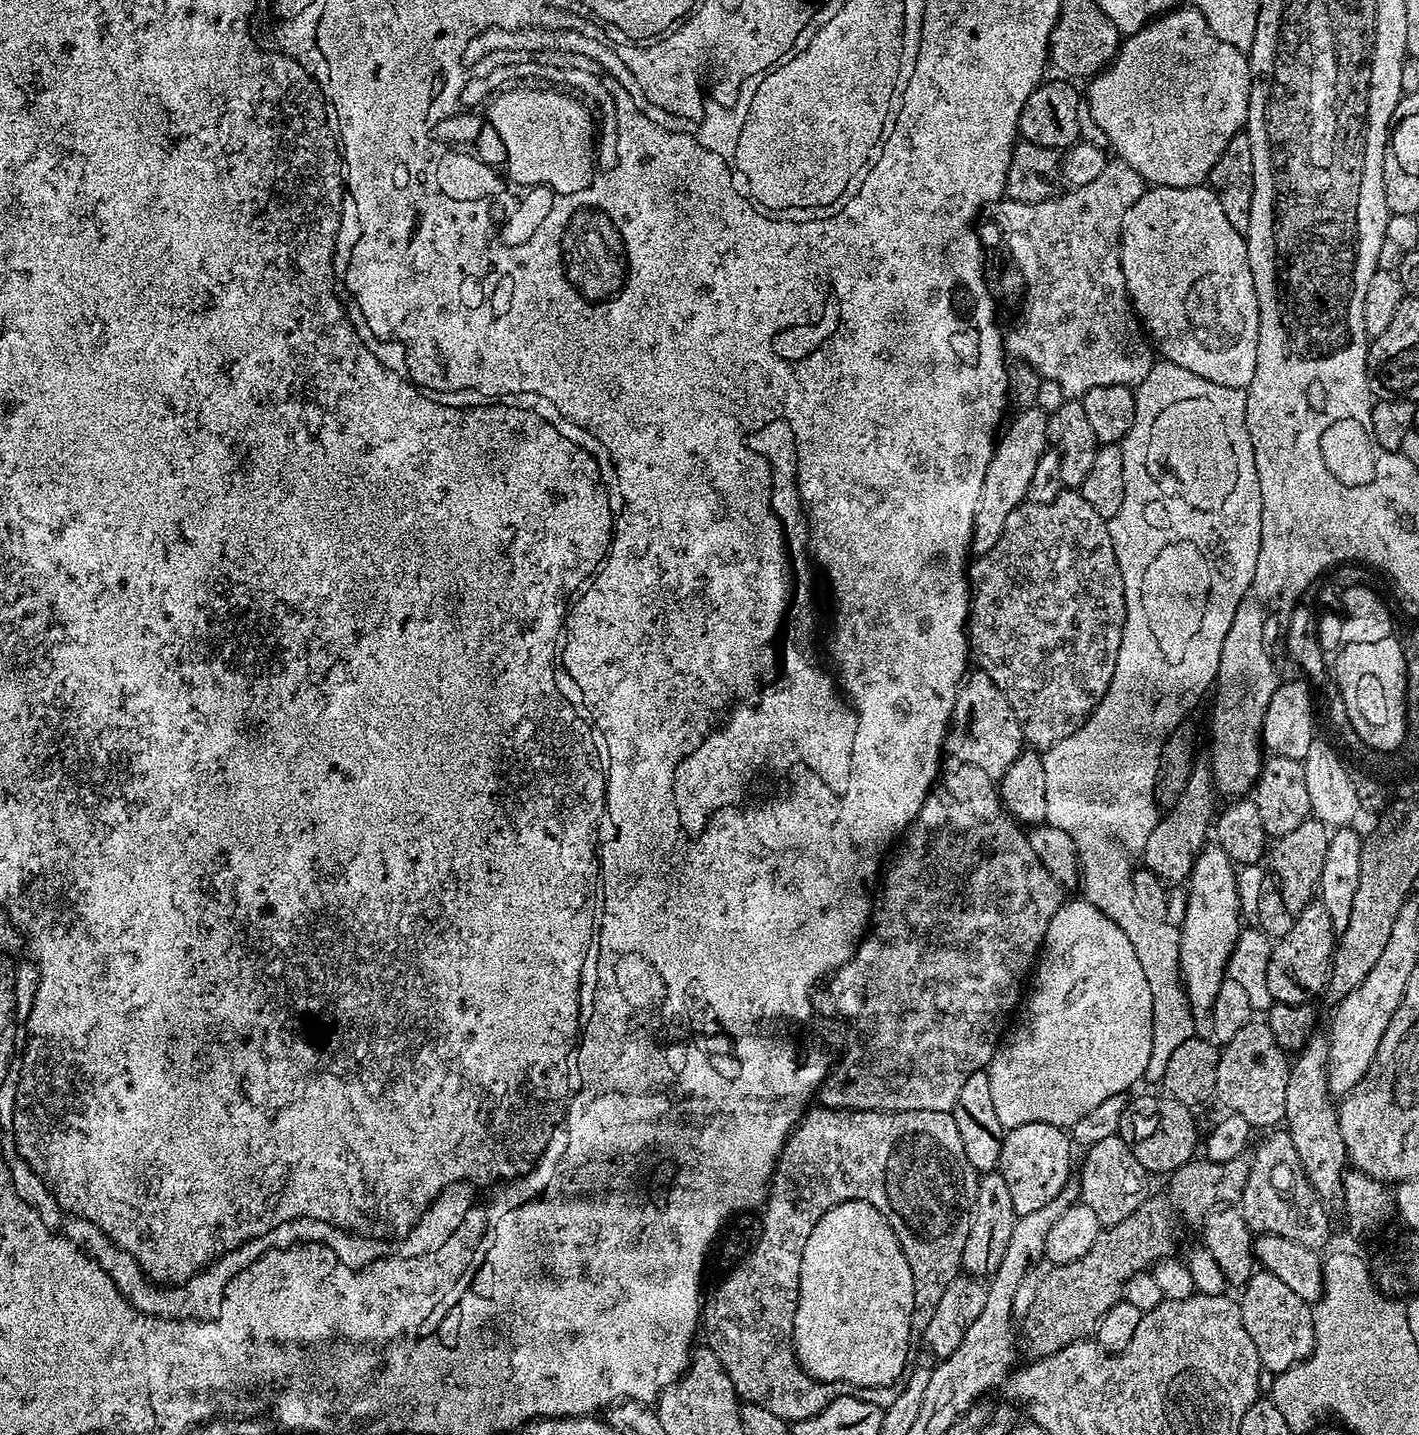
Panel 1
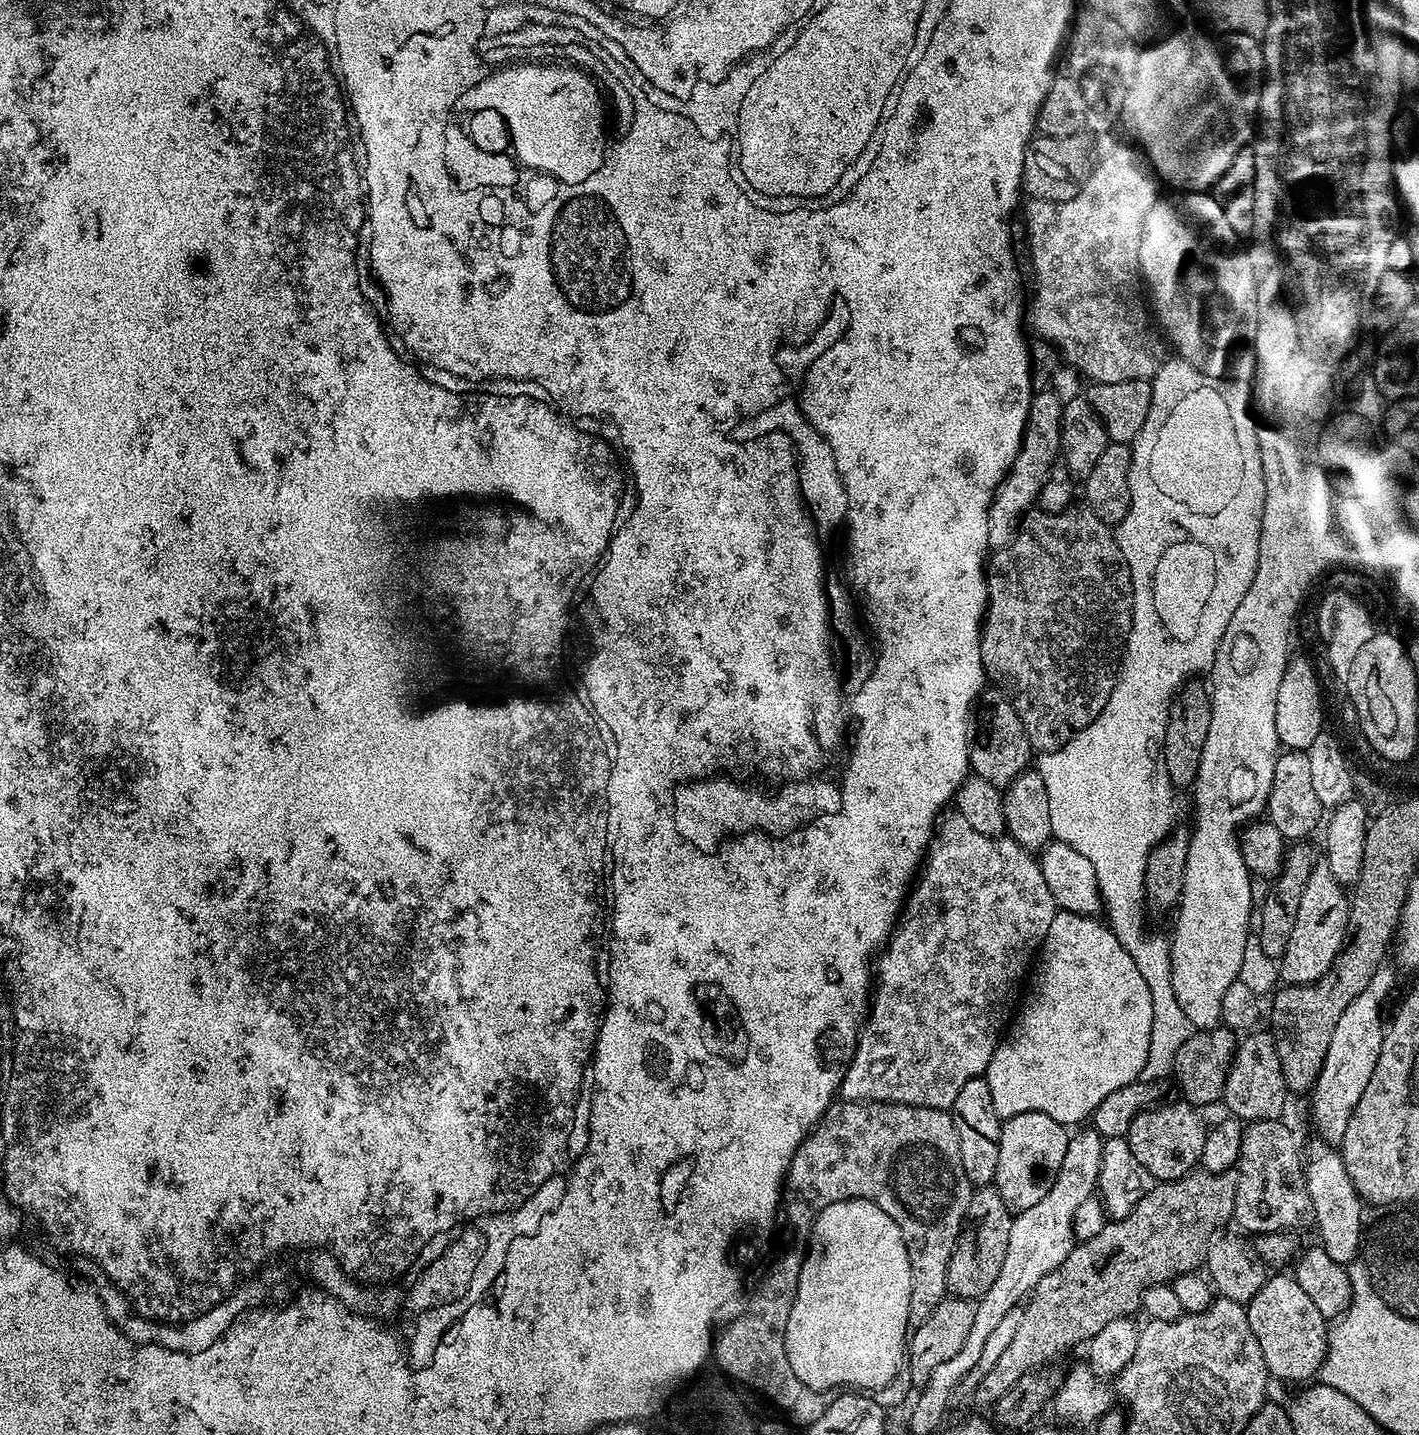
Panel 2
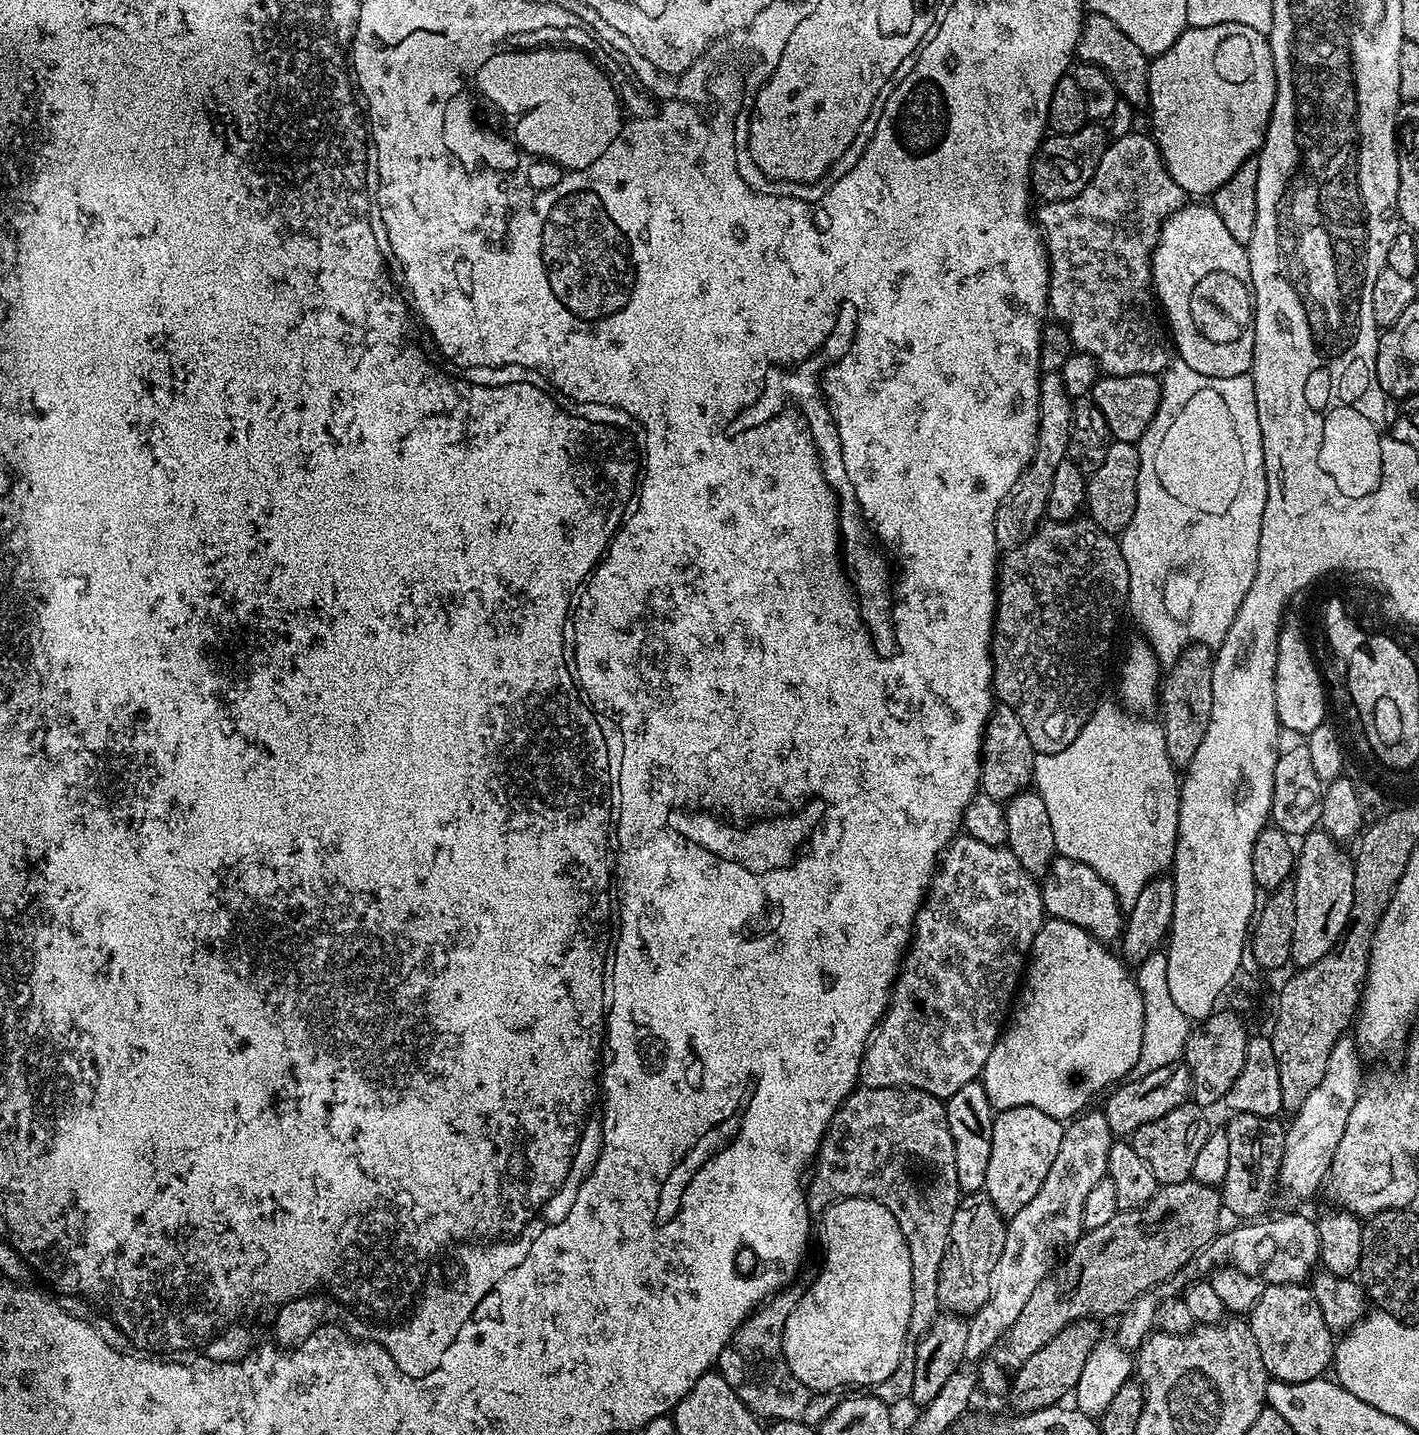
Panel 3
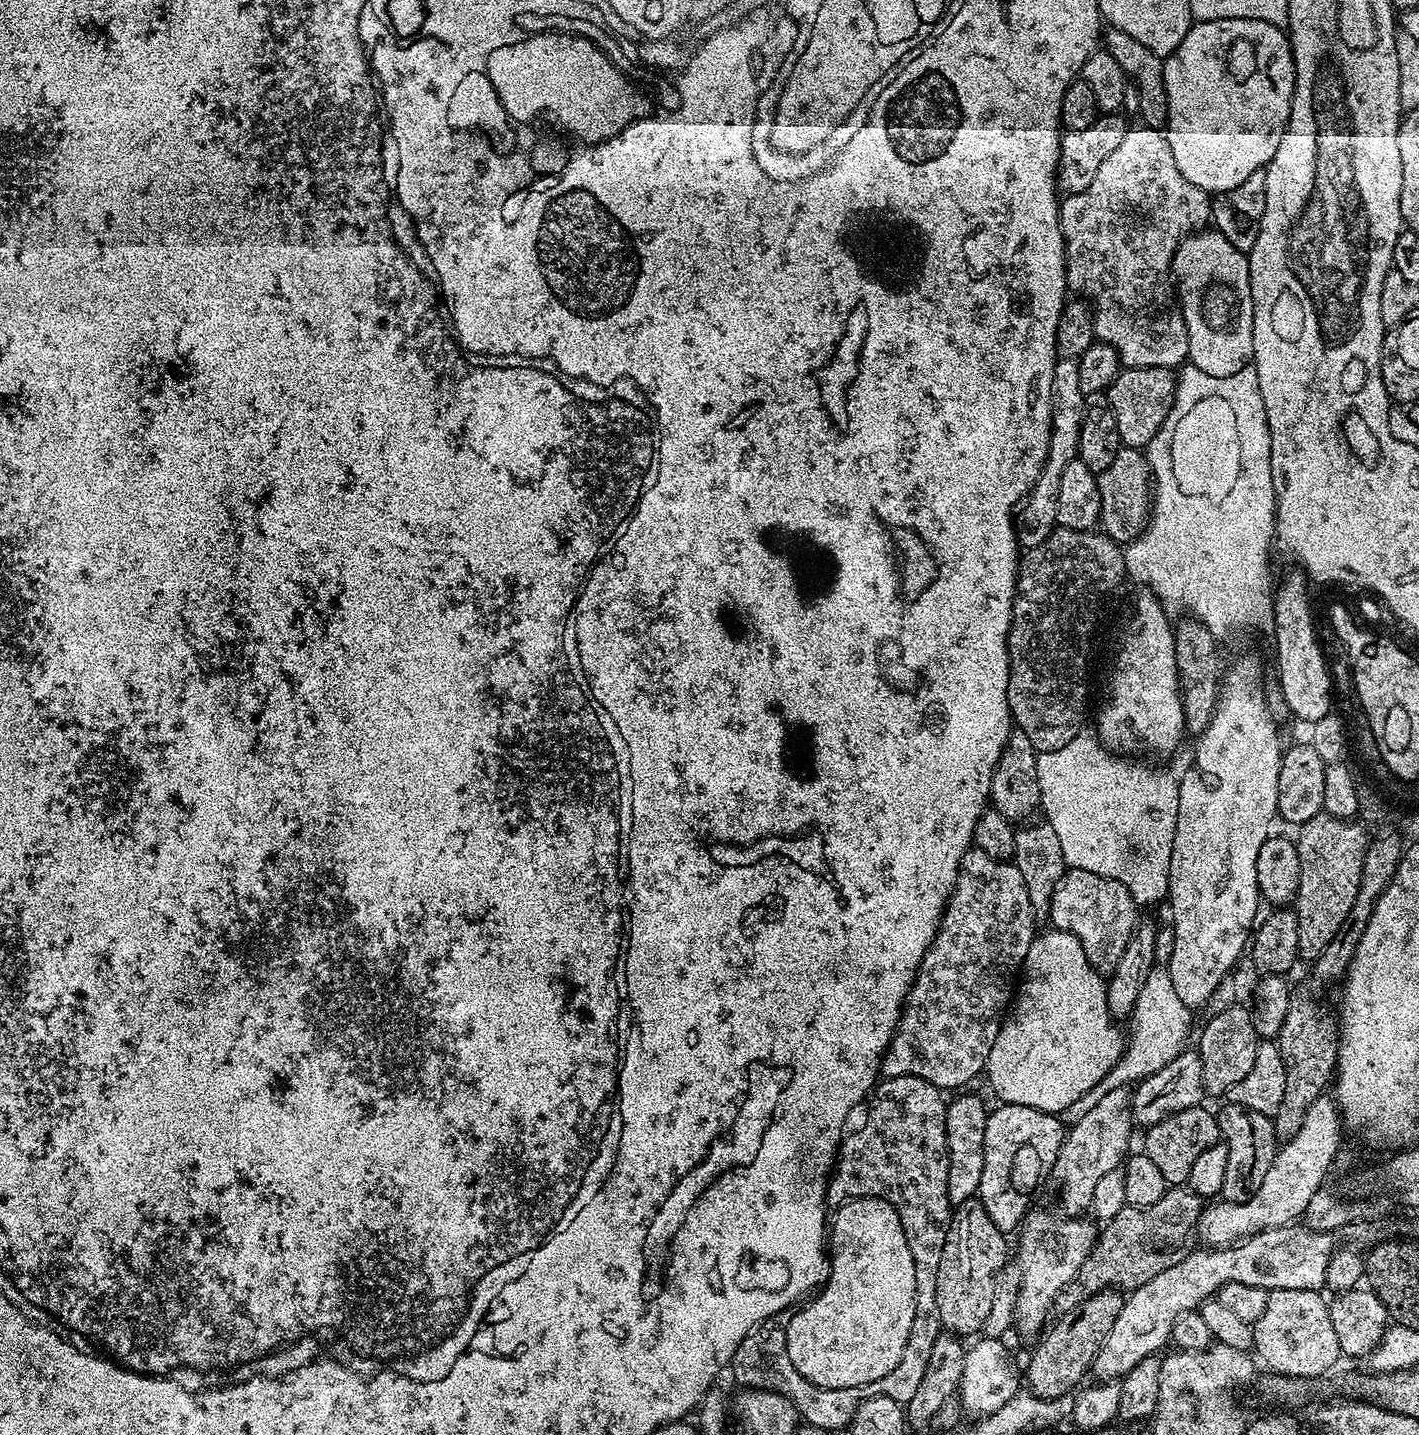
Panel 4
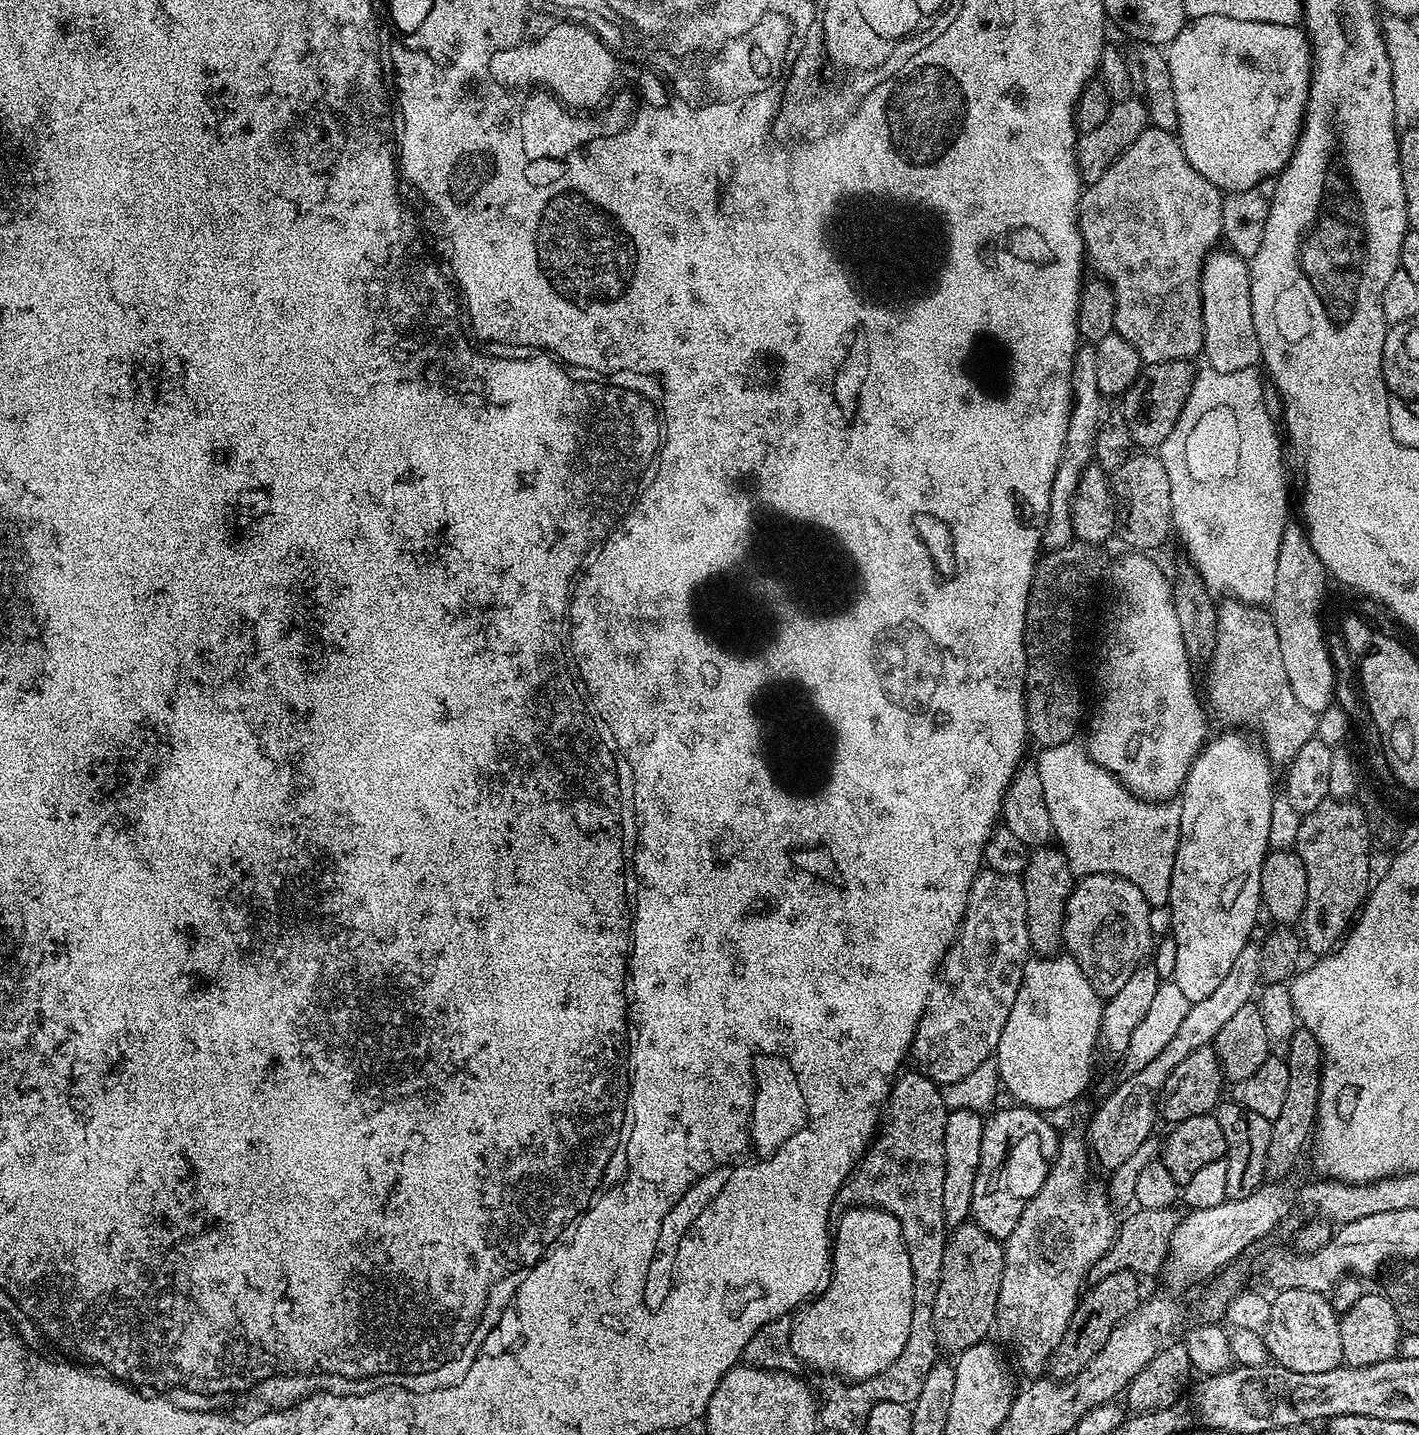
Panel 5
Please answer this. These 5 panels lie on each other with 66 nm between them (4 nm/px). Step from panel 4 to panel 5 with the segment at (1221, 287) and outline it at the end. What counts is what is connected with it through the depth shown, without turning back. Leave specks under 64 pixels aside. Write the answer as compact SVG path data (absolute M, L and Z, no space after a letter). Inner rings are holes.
M1216 250L1209 255L1204 262L1204 268L1200 272L1200 305L1204 315L1204 346L1203 359L1208 359L1207 367L1214 372L1241 372L1244 368L1255 369L1261 363L1260 347L1258 346L1258 334L1254 330L1251 311L1236 312L1224 320L1224 296L1241 296L1247 298L1250 294L1250 278L1248 277L1249 265L1239 259L1231 250Z

